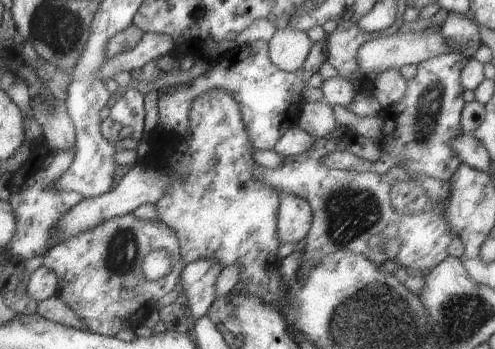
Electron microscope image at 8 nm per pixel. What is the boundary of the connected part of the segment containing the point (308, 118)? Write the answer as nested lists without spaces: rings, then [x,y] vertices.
[[[324,101],[299,104],[298,119],[295,125],[309,133],[311,137],[325,138],[338,124],[335,123],[332,107]]]

